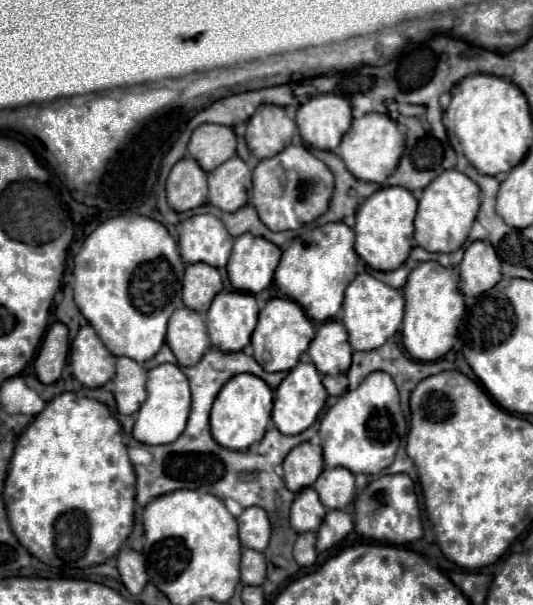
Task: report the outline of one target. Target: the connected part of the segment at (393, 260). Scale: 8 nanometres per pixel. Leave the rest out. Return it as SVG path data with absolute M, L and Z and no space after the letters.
M384 186L376 190L372 196L356 212L356 252L360 258L374 270L388 272L396 270L404 264L406 256L414 246L414 216L418 210L418 202L412 192L398 186Z

